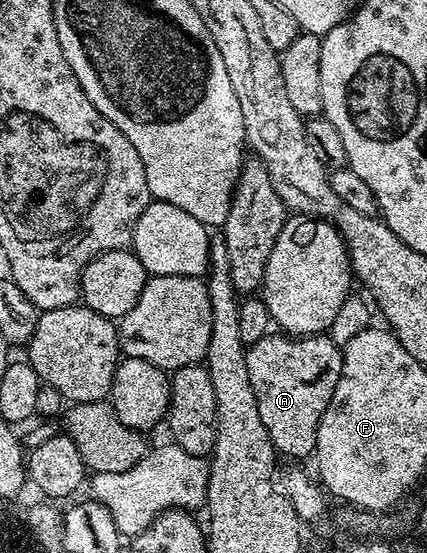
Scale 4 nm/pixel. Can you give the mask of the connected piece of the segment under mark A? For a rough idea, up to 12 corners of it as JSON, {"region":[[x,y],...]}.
{"region":[[328,334],[247,349],[281,457],[311,457],[343,365]]}

